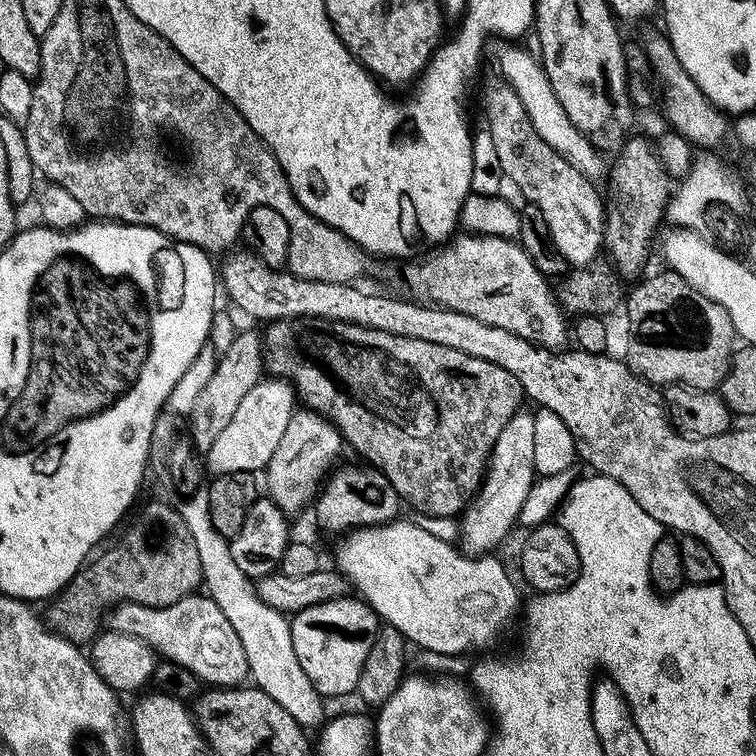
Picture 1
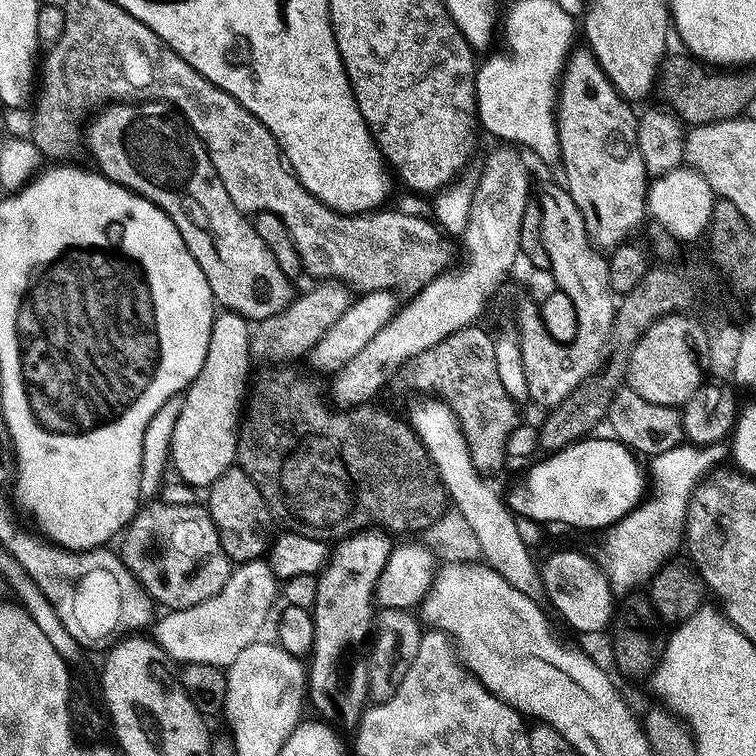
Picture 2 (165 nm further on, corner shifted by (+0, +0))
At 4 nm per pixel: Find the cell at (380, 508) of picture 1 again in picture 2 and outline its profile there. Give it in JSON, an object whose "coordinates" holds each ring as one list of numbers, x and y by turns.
{"coordinates":[[370,527,345,536,331,549,328,563,316,576,316,603,310,609,314,626,311,671,335,674,345,663,344,652,369,639,374,628,376,583,393,547,394,540,389,533]]}

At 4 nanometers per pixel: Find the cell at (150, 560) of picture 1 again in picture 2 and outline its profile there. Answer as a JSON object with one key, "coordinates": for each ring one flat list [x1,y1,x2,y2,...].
{"coordinates":[[148,502,137,511,122,533,118,553,125,566,139,580,141,587,155,600,157,605,168,610,198,606,198,602,206,602,222,586,226,586,230,561,226,550,222,550,222,542,214,522,210,518,207,507,199,503,190,505,168,505,161,502]]}

